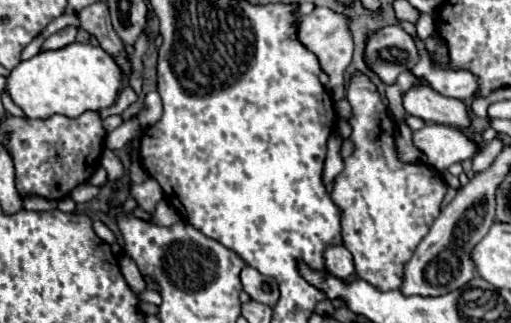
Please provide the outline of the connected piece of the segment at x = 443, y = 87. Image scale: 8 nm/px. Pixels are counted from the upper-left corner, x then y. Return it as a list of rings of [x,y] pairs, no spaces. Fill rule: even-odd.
[[[421,60],[415,64],[413,74],[423,76],[439,94],[457,100],[471,100],[479,92],[477,76],[469,70],[435,70],[431,62]]]

